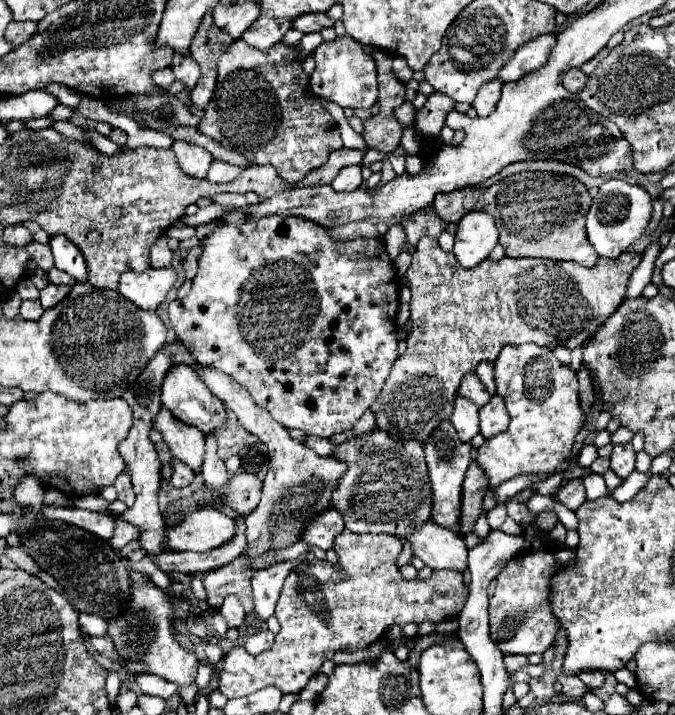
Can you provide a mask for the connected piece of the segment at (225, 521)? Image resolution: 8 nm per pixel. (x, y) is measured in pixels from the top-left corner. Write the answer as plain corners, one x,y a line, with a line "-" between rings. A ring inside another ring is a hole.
216,508
192,512
178,526
168,528
168,544
176,552
206,552
230,542
236,534
234,518

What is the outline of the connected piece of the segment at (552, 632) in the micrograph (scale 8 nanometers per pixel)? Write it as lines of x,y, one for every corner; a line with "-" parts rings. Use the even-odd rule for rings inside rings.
540,548
510,560
496,578
496,590
490,598
490,636
504,654
542,654
546,652
560,630
560,622
552,612
550,584
554,566
558,564
554,550

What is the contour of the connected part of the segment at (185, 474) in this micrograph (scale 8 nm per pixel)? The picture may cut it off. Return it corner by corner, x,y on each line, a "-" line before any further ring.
174,460
172,466
174,466
174,474
172,474
170,484
172,484
174,488
190,486
190,482
192,482
192,478
194,478
194,472
190,472
190,468
186,468
186,464
182,464
182,462
178,462
178,460

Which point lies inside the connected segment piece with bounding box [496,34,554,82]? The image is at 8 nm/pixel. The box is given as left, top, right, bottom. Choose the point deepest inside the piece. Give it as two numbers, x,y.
533,54

